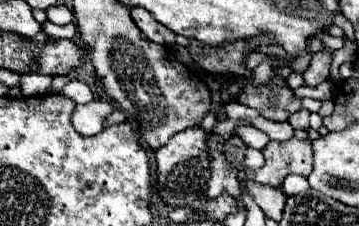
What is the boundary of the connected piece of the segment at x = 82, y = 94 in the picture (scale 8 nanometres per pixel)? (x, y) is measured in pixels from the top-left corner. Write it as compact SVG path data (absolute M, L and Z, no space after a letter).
M79 79L69 81L69 83L63 87L61 93L63 93L65 97L73 99L75 103L89 103L89 101L95 99L95 97L93 97L93 91L89 89L89 85L85 85L85 83L79 81Z

